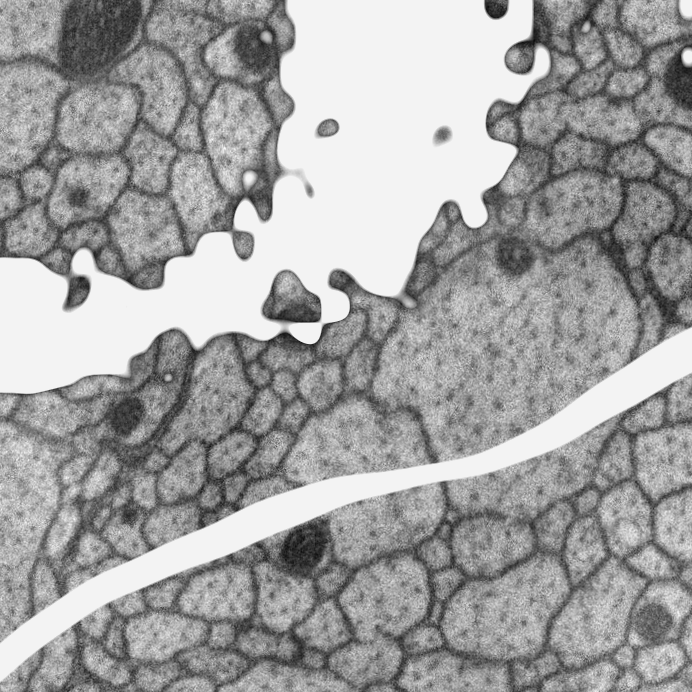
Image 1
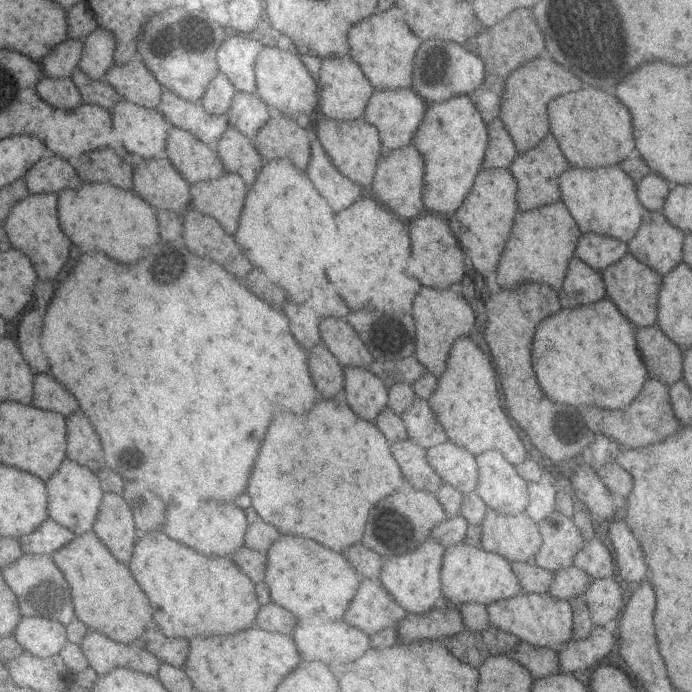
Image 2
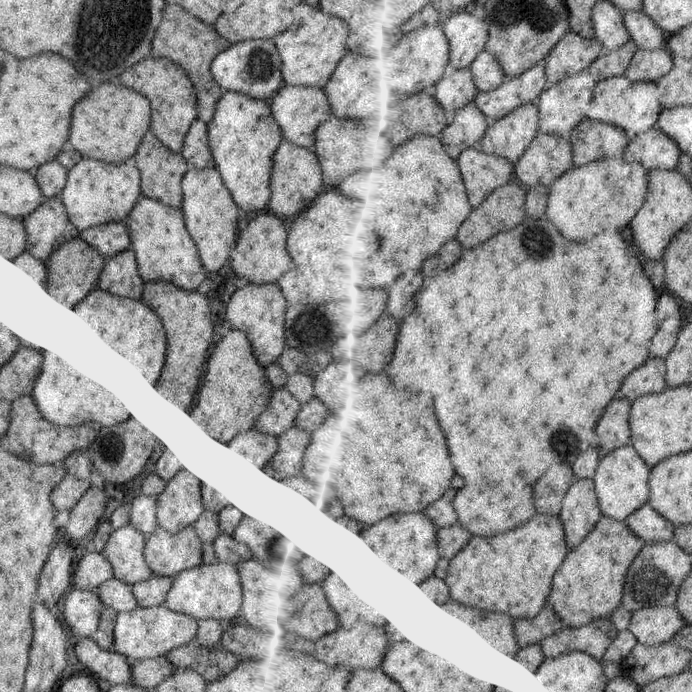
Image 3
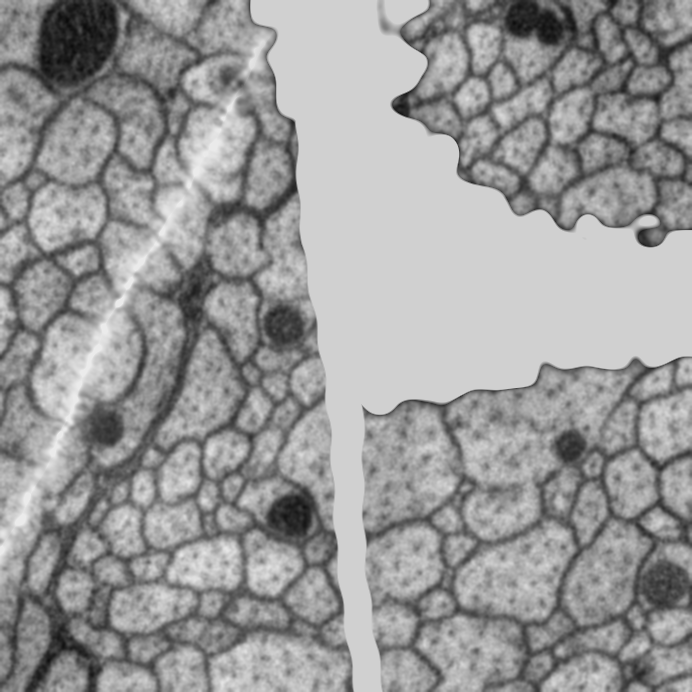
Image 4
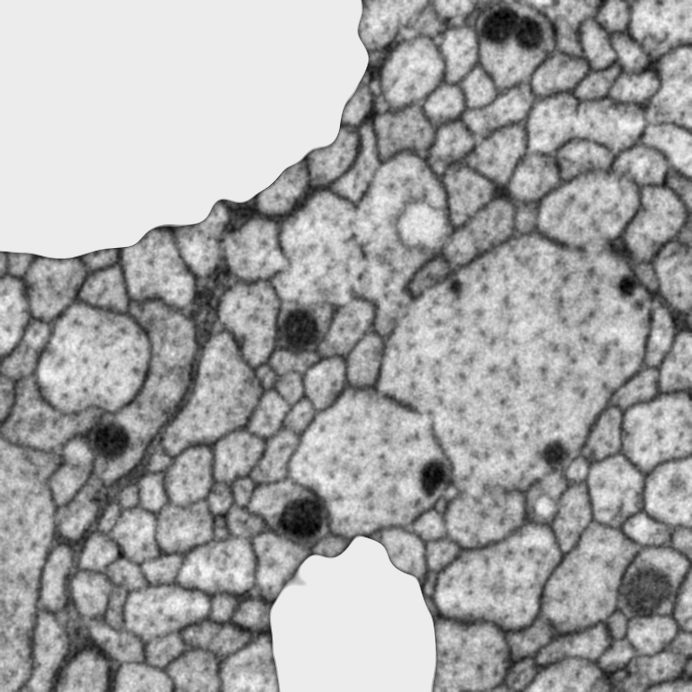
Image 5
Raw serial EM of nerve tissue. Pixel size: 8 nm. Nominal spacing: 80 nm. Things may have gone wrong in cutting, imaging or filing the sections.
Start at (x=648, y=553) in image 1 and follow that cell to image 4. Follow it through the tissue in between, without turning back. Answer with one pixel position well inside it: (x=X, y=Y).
(x=661, y=525)

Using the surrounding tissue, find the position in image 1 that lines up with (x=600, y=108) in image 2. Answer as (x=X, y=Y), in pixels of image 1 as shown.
(x=88, y=101)

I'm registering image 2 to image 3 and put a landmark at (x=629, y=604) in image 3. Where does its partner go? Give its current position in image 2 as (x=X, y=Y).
(x=66, y=614)

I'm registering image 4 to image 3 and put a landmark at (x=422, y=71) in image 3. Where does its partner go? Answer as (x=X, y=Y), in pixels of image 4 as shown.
(x=442, y=80)

